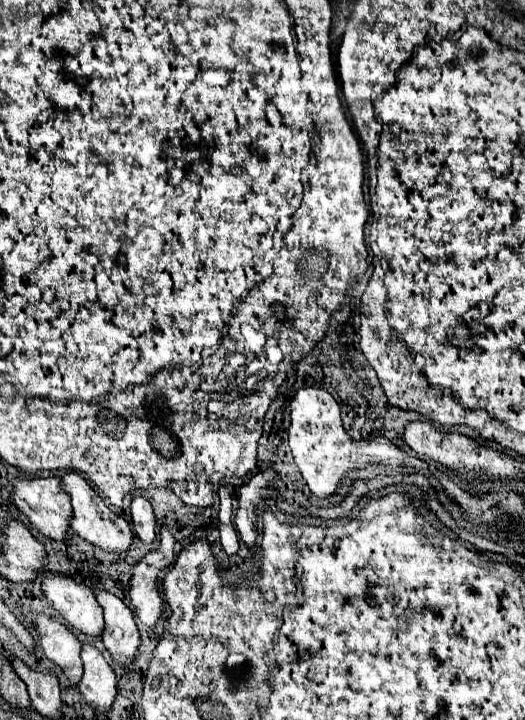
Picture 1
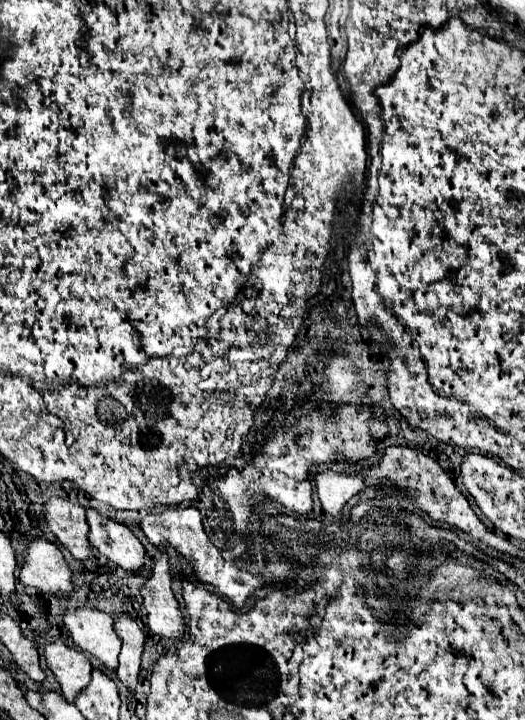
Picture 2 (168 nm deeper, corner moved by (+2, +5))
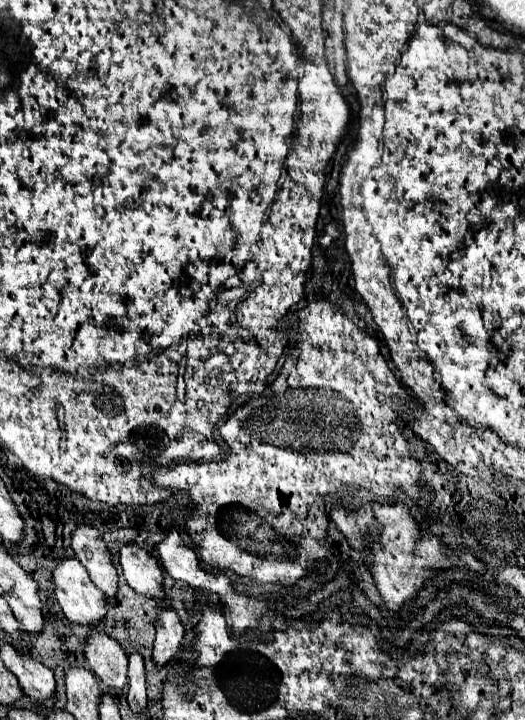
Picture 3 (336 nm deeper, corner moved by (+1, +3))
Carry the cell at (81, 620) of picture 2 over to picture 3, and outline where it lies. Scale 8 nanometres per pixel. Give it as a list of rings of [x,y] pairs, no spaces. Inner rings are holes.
[[[104,633],[90,635],[84,657],[94,671],[94,675],[112,689],[122,689],[126,685],[128,673],[128,657],[124,649]]]

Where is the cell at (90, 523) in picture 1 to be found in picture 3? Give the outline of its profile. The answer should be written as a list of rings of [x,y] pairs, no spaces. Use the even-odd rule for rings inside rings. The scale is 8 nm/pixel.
[[[126,543],[120,547],[120,565],[124,569],[128,585],[136,593],[150,597],[154,601],[166,599],[162,567],[150,551],[146,551],[134,543]]]

